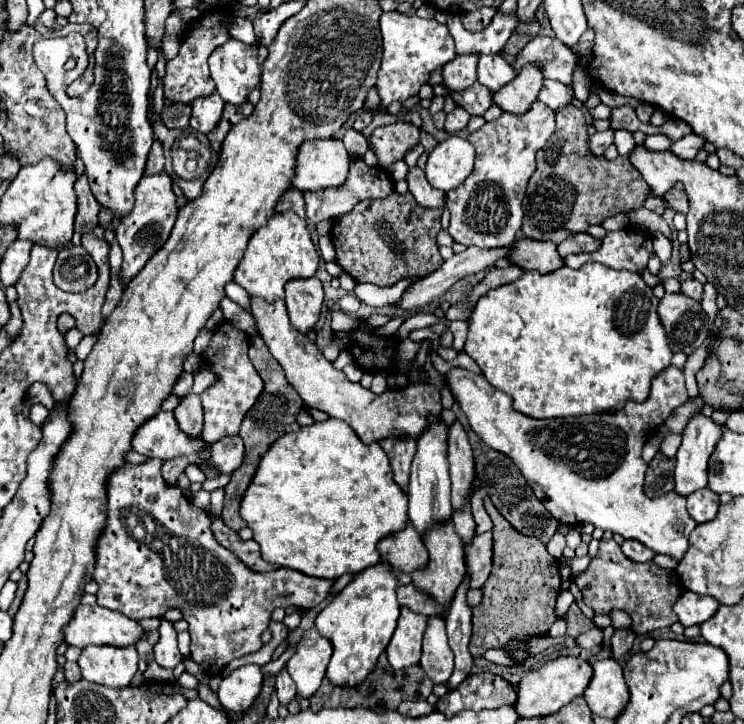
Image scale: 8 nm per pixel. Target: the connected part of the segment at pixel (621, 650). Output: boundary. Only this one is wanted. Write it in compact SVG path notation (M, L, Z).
M618 628L612 636L612 654L614 660L624 660L630 656L632 652L632 644L634 644L634 632L626 630L626 628Z

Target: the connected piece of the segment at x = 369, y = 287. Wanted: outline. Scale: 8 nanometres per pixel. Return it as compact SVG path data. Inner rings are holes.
M400 280L398 284L390 286L390 288L378 288L376 284L356 284L354 294L366 302L368 306L388 306L400 300L402 292L408 288L408 284L414 280Z

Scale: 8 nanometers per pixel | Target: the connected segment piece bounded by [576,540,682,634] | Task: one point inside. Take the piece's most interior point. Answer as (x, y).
(611, 582)

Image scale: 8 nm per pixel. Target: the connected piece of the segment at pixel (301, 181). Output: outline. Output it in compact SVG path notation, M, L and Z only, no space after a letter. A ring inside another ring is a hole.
M340 138L310 140L300 146L292 186L302 192L334 188L346 182L348 166L350 154Z

